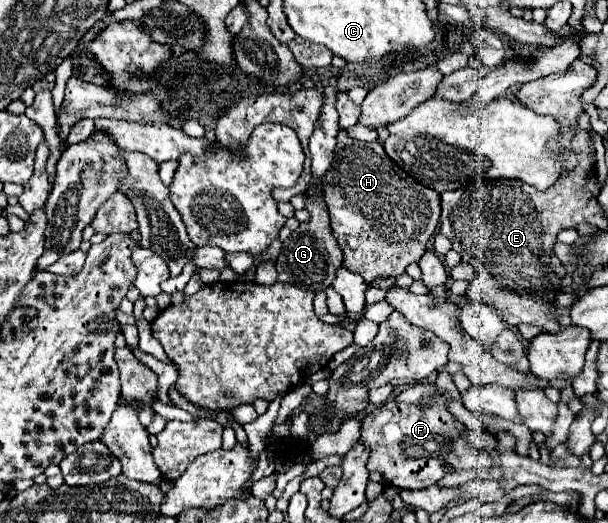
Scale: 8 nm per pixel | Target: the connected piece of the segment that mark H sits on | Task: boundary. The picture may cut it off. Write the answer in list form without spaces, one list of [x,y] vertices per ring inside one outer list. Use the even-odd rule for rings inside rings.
[[[342,130],[338,134],[338,144],[336,144],[336,152],[334,152],[334,162],[332,162],[332,168],[326,172],[324,176],[324,200],[328,204],[328,212],[330,212],[330,222],[332,222],[332,230],[334,230],[334,236],[338,240],[338,244],[344,248],[344,264],[350,272],[356,272],[364,278],[364,282],[372,282],[376,276],[400,276],[404,274],[406,266],[412,264],[412,262],[418,262],[422,258],[422,254],[426,252],[426,246],[428,246],[428,240],[432,236],[432,232],[436,230],[438,226],[438,218],[440,218],[440,194],[418,184],[414,178],[410,178],[386,152],[384,152],[384,146],[380,142],[358,142],[358,140],[352,140],[350,136],[346,136],[346,132]]]

